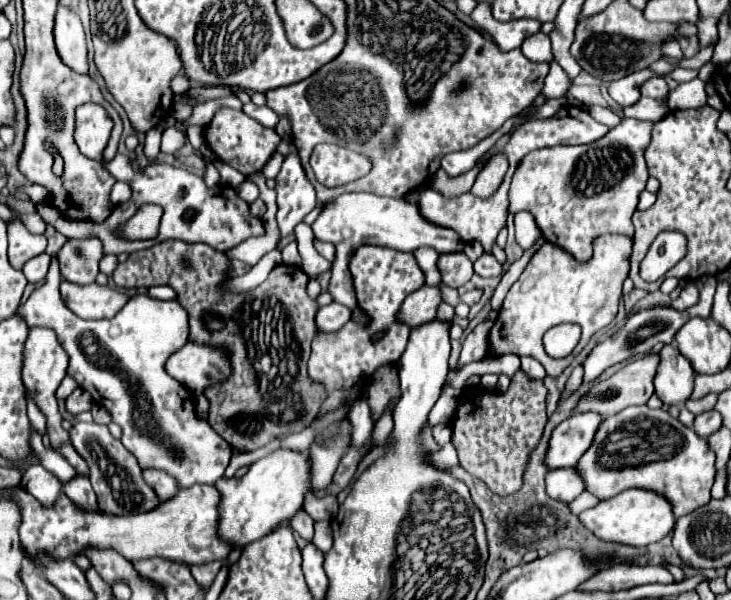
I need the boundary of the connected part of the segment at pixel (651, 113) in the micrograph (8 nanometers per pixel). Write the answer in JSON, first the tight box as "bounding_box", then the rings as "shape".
{"bounding_box":[624,97,668,121],"shape":[[[640,97],[640,101],[632,107],[624,107],[624,117],[634,117],[634,119],[646,119],[646,121],[658,121],[668,113],[668,109],[664,109],[662,105],[658,105],[658,101],[648,99],[648,97]]]}

